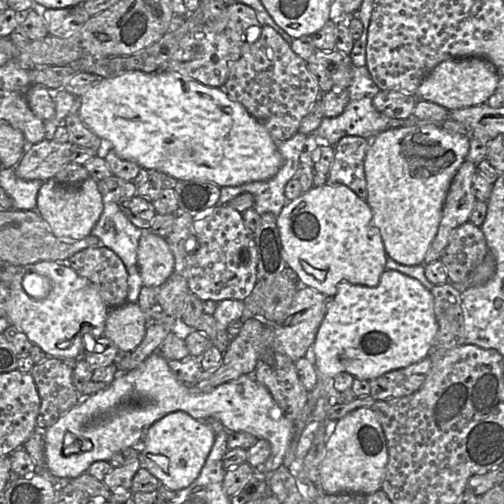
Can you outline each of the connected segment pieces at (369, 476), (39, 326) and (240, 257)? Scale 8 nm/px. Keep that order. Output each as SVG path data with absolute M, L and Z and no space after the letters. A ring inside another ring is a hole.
M368 407L357 408L337 420L334 431L328 437L325 456L319 465L322 487L327 494L374 493L381 488L388 462L387 441L375 412Z
M46 260L25 265L14 275L9 289L5 317L48 356L78 359L81 357L84 334L93 338L104 335L110 308L102 300L96 286L78 275L68 265L68 260ZM28 273L40 274L51 281L51 290L45 298L34 299L24 291L22 280Z
M217 204L194 218L193 229L199 247L187 254L184 270L190 292L202 301L247 298L257 282L258 251L242 213L228 204Z

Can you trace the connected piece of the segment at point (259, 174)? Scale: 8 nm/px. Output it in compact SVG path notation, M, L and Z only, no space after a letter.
M167 70L151 73L129 71L111 78L100 78L80 97L77 113L83 123L101 140L106 140L108 142L108 147L113 149L119 157L134 161L142 168L157 170L164 174L171 175L177 180L206 180L215 183L221 188L239 186L250 182L269 180L278 173L283 164L283 157L278 150L277 142L272 138L265 126L252 116L242 104L232 100L221 87L204 85L177 72Z

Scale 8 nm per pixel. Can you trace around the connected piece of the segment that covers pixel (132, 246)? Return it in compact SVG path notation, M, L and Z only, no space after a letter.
M99 180L95 181L102 194L103 212L91 235L97 236L102 246L114 251L123 261L128 273L127 302L136 303L144 286L137 267L138 244L144 229L132 224L122 212L119 203L109 197L107 190L101 189Z

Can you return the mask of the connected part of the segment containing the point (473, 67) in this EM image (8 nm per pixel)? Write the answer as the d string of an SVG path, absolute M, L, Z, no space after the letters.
M481 57L452 58L440 62L423 79L415 92L417 99L434 102L448 111L486 104L495 93L500 75L494 64Z

